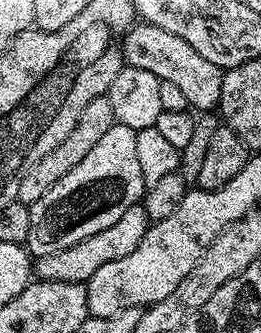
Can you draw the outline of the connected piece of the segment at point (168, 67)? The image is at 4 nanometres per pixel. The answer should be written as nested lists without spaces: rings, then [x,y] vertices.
[[[136,22],[124,34],[123,49],[127,67],[150,70],[150,74],[159,80],[181,88],[189,109],[212,110],[219,105],[224,72],[214,66],[214,62],[206,62],[206,58],[202,58],[202,54],[198,54],[190,42],[182,42],[178,34],[170,34],[153,24]]]

